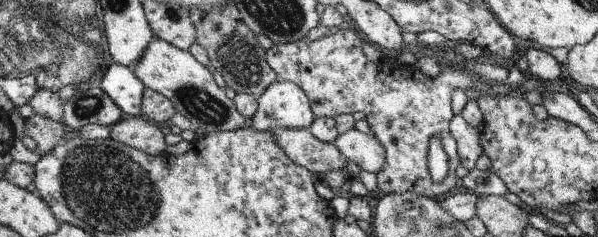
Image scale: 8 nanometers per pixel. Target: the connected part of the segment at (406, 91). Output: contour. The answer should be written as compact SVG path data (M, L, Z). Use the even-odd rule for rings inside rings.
M340 29L336 34L329 34L320 40L314 40L314 42L305 37L290 43L276 44L265 52L265 58L278 80L292 82L306 94L315 117L336 119L342 114L353 115L356 112L363 112L366 115L366 121L368 121L374 137L385 149L385 166L377 173L377 177L378 188L386 195L414 192L441 200L448 194L458 191L460 180L456 176L456 169L461 166L461 163L457 152L457 143L449 136L449 125L455 116L451 108L451 94L455 89L462 91L474 89L480 94L506 95L515 92L514 87L476 79L456 66L442 68L439 76L430 78L412 65L401 65L396 58L384 58L374 64L364 55L362 45L363 42L356 38L354 30ZM436 134L441 136L443 148L449 159L449 176L441 184L432 182L427 166L429 139Z

